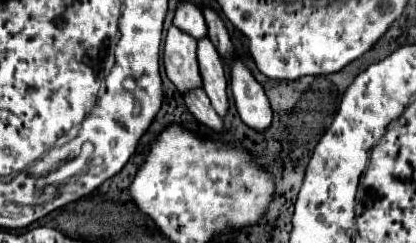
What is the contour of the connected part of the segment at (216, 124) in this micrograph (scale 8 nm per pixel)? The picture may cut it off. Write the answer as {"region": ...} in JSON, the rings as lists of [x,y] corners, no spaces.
{"region":[[[196,87],[196,89],[190,89],[186,91],[184,95],[184,103],[188,105],[190,113],[204,125],[208,125],[210,129],[214,131],[222,131],[222,119],[218,117],[218,113],[212,109],[212,103],[208,101],[208,95],[204,93],[202,87]]]}

